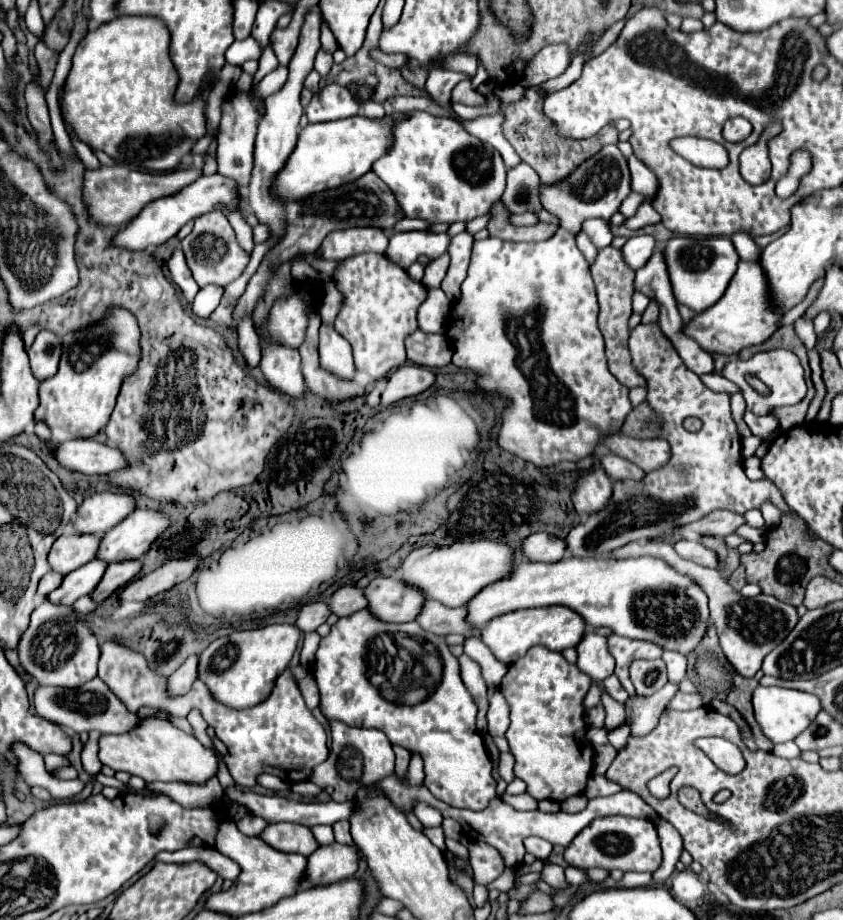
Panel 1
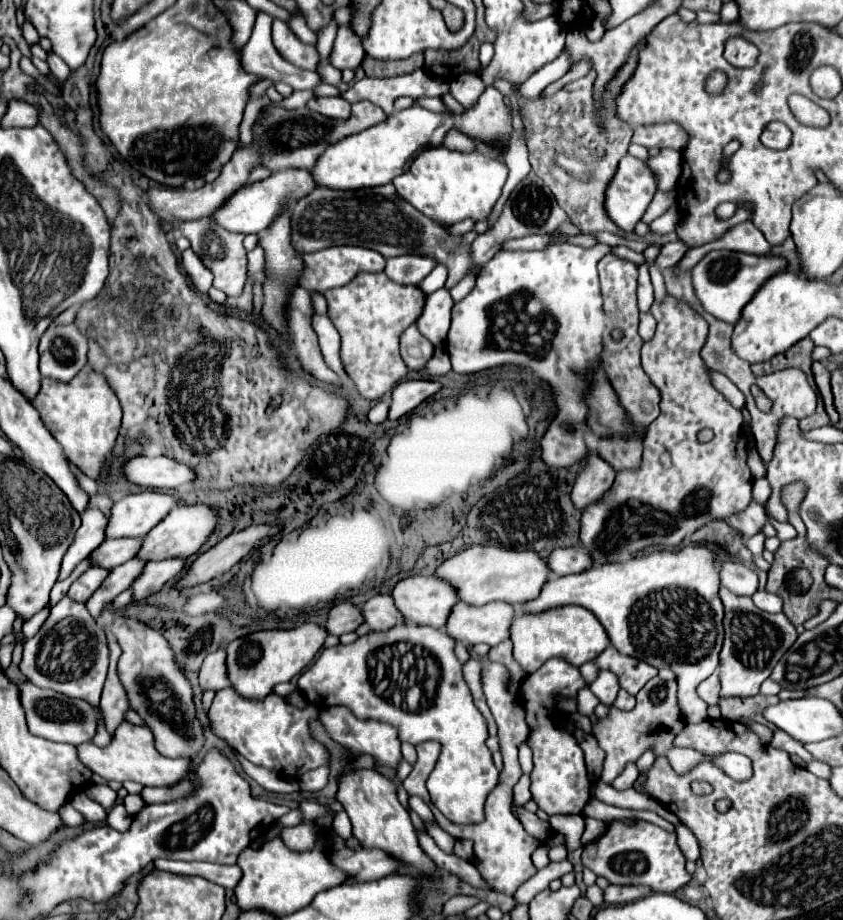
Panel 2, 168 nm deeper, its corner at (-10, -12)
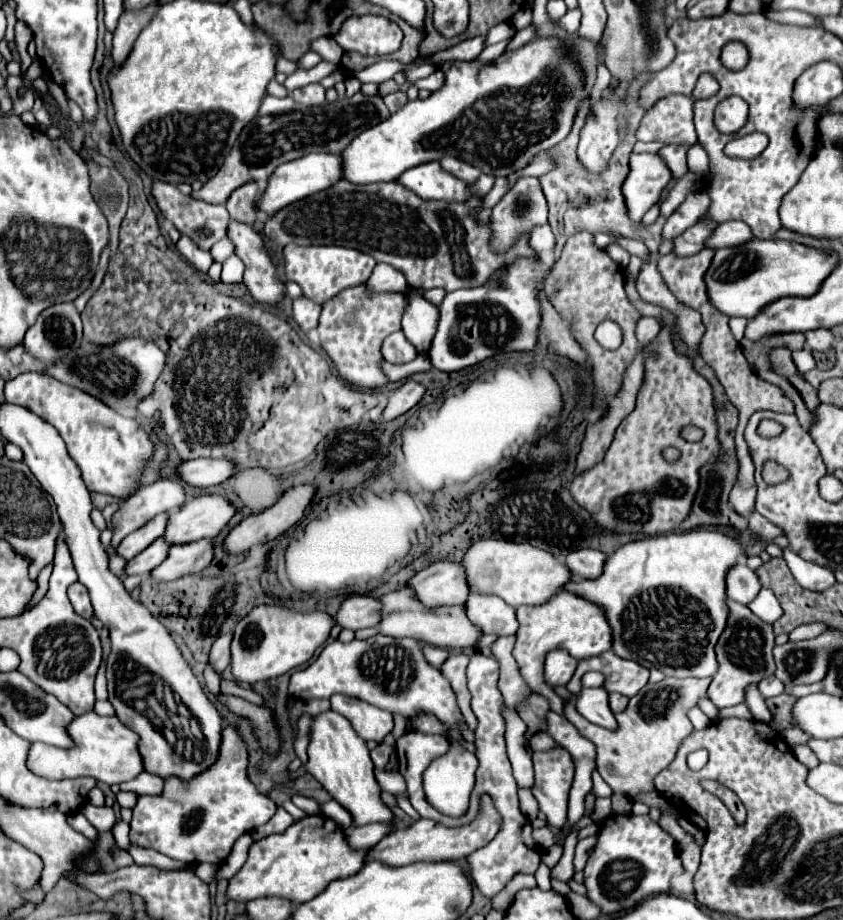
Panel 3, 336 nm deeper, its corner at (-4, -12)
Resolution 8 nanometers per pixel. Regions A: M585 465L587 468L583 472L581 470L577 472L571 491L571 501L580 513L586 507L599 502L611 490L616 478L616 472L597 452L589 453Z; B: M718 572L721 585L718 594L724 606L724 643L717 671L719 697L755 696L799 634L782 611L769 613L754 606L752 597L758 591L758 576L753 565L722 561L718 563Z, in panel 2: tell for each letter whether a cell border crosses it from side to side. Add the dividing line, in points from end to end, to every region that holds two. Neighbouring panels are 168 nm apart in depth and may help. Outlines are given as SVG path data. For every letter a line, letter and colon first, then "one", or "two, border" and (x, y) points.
A: one
B: two, border (721, 586), (727, 587), (739, 595), (751, 597)

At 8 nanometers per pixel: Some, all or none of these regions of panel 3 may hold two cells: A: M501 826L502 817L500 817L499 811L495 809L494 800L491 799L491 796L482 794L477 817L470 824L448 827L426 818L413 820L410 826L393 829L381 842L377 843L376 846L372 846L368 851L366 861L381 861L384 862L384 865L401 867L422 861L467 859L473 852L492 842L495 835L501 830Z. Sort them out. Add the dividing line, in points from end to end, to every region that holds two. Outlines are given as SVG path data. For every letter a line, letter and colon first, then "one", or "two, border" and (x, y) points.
A: one

